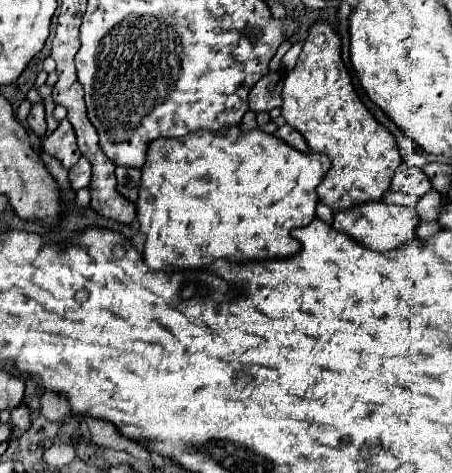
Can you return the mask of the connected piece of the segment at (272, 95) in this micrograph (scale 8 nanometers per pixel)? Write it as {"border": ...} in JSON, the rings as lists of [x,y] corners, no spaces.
{"border":[[[282,68],[278,72],[268,72],[266,76],[262,76],[250,90],[250,110],[270,112],[272,108],[280,108],[284,76],[286,72]]]}

